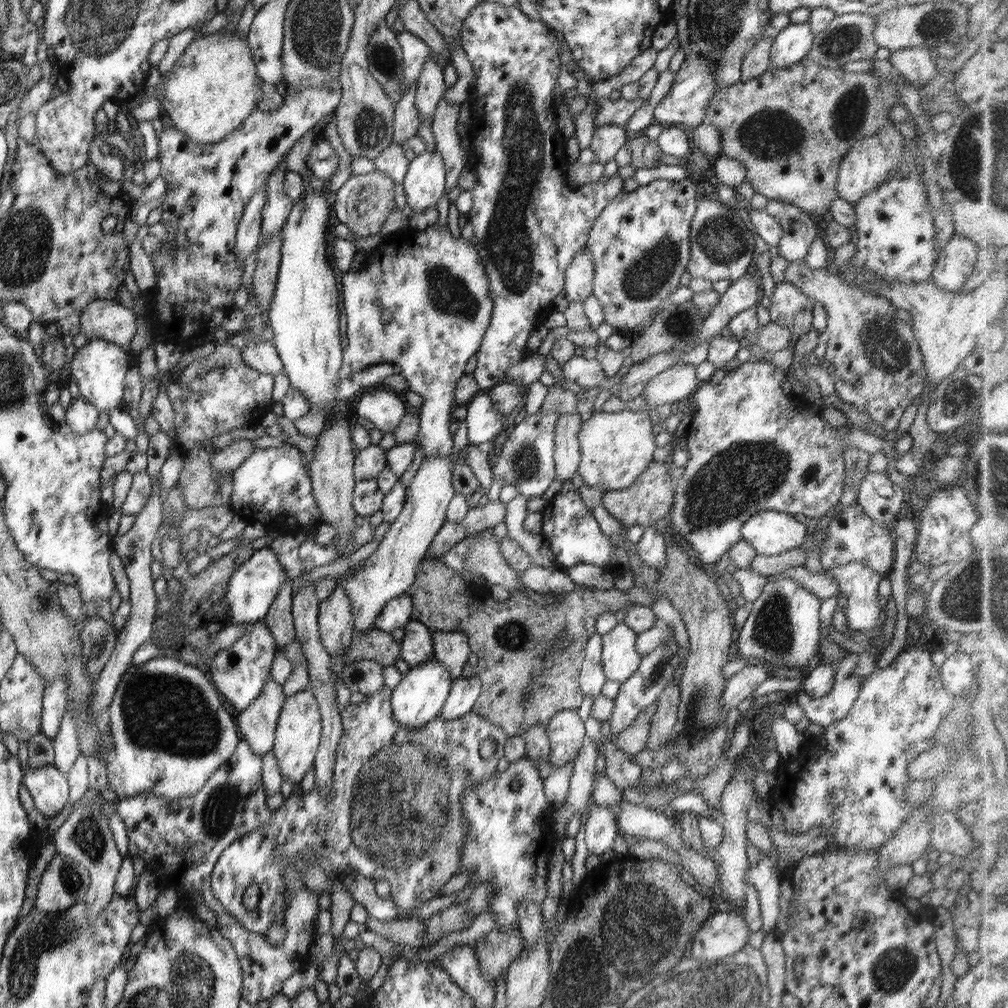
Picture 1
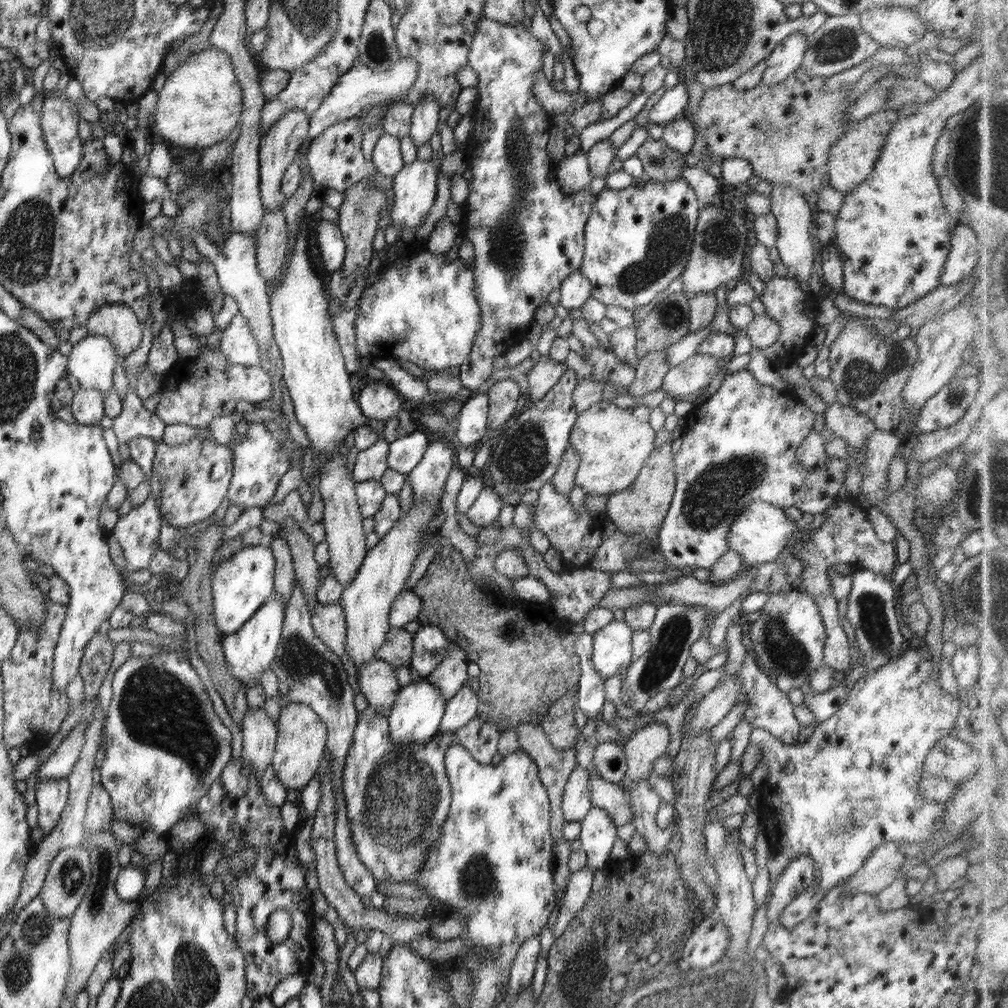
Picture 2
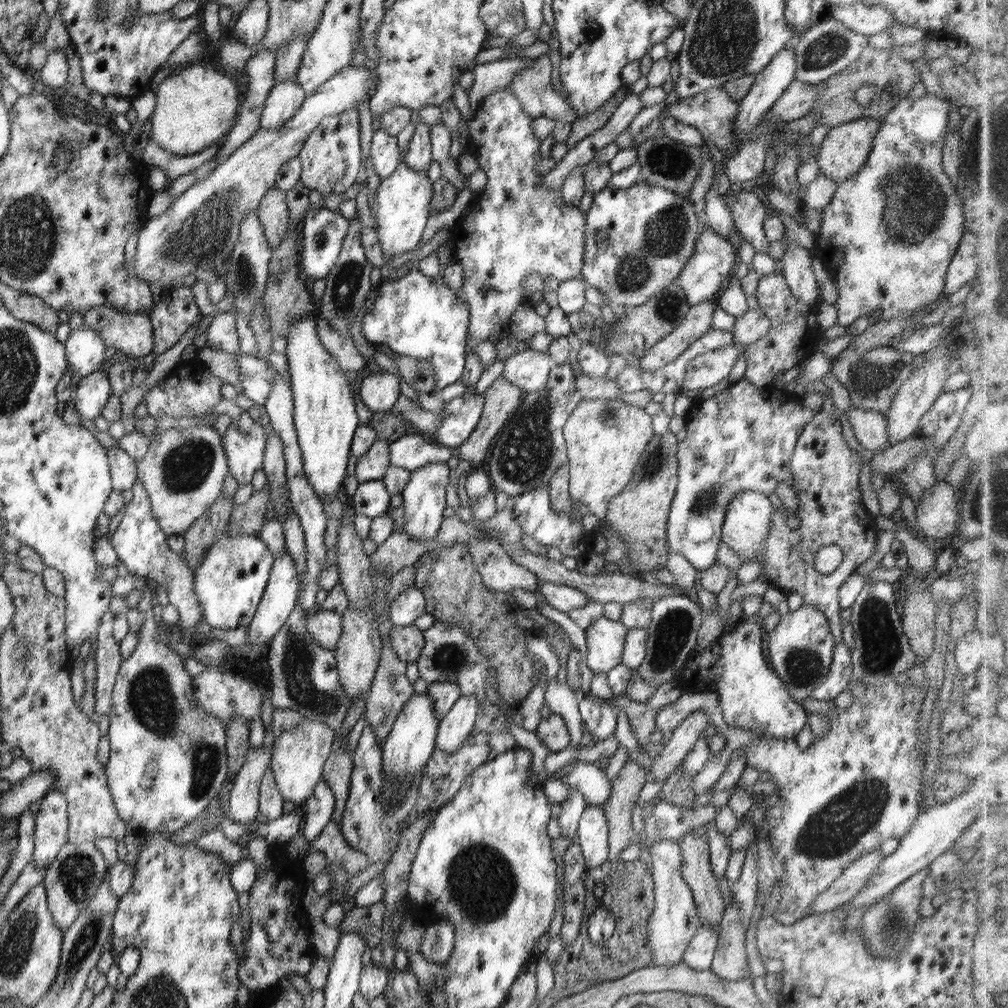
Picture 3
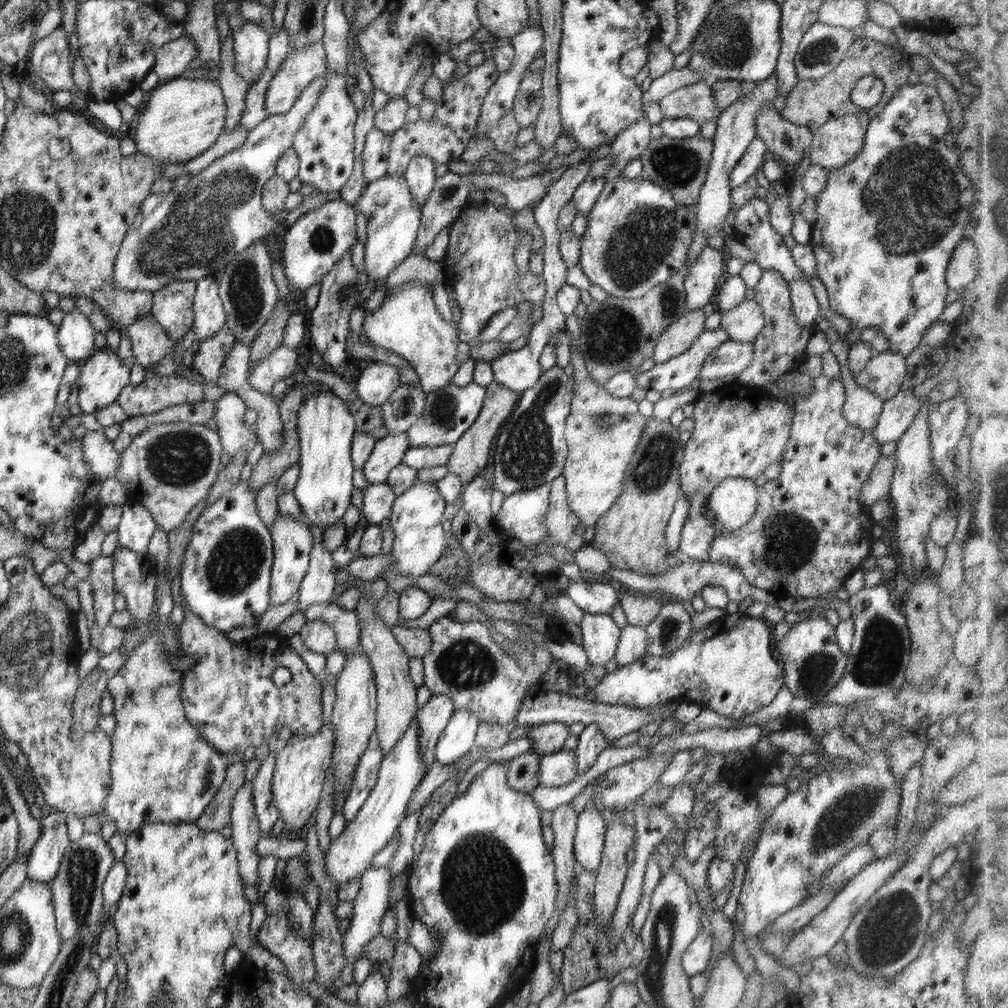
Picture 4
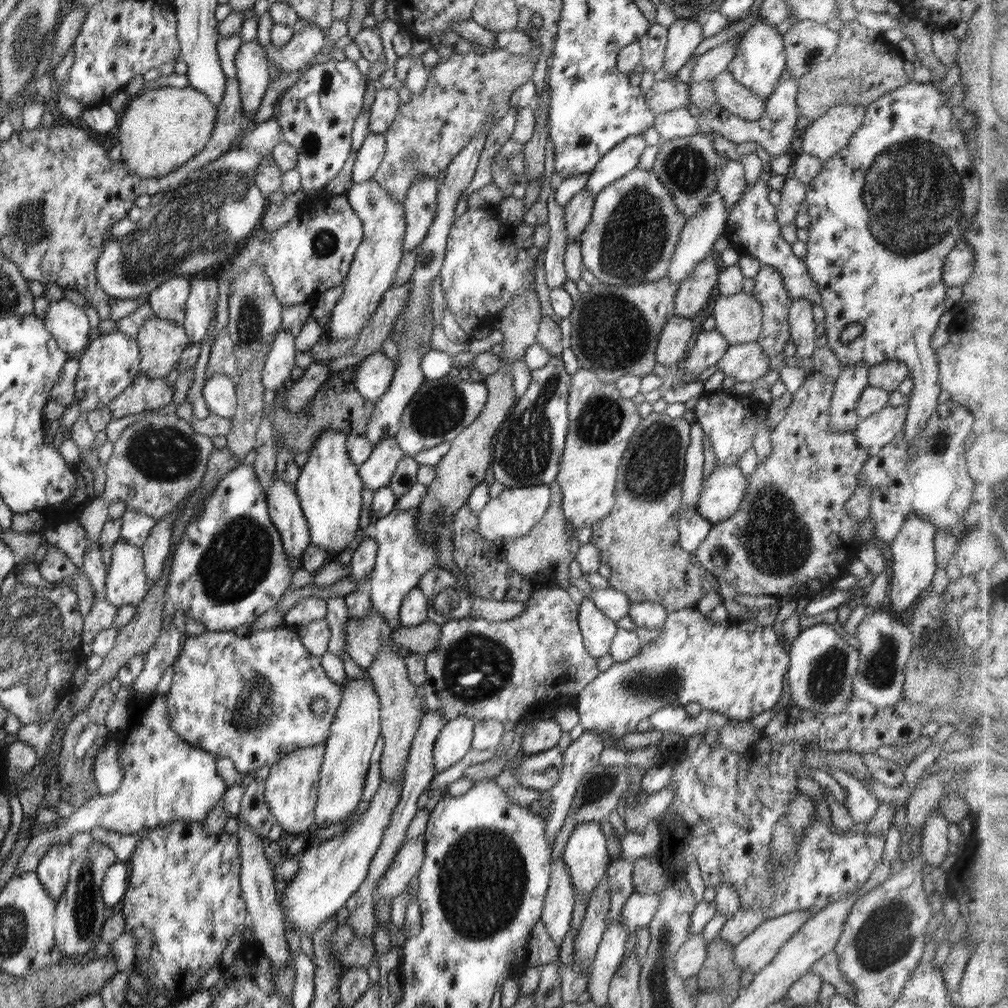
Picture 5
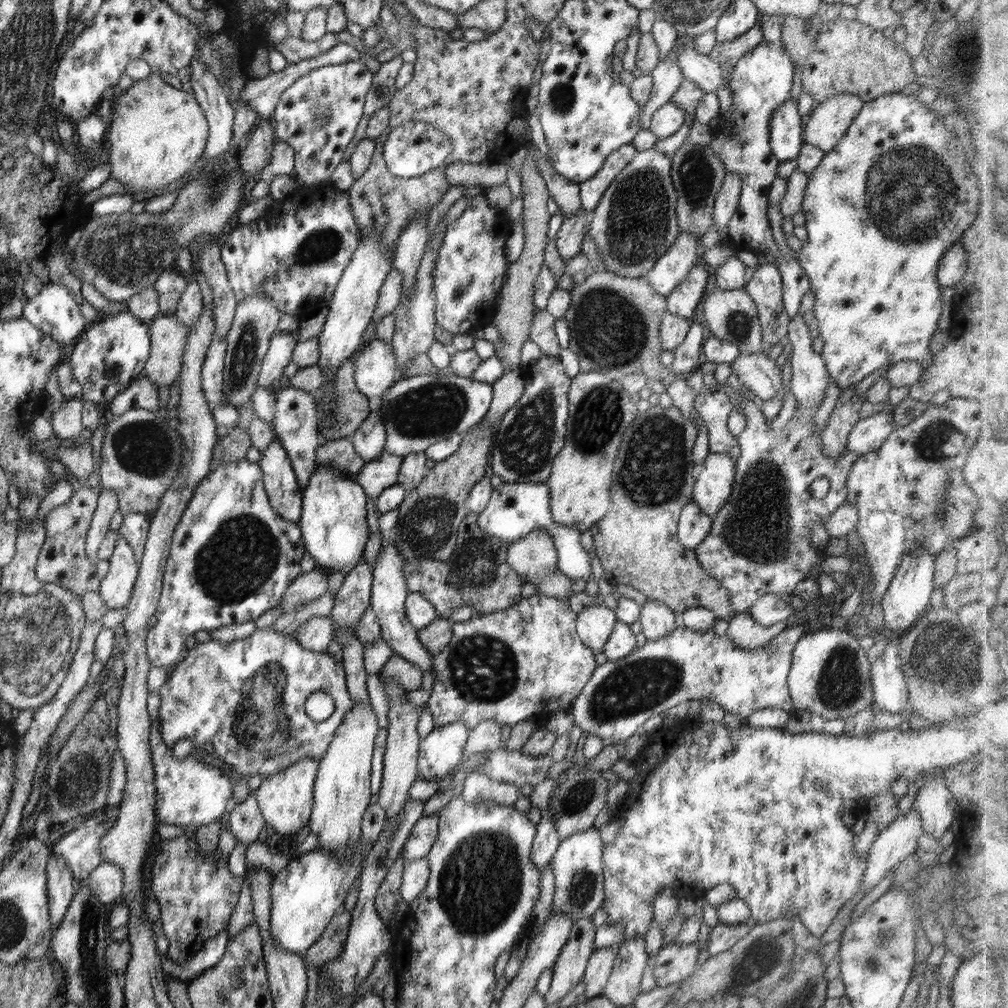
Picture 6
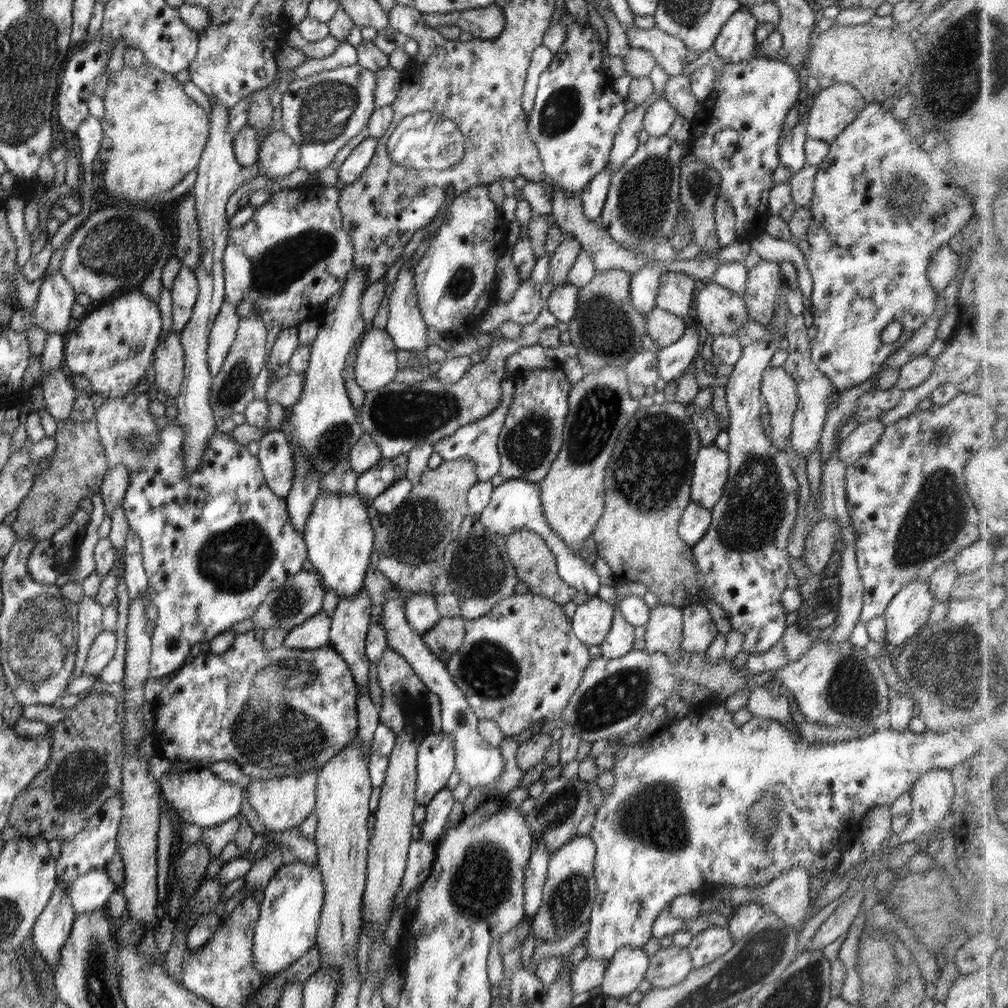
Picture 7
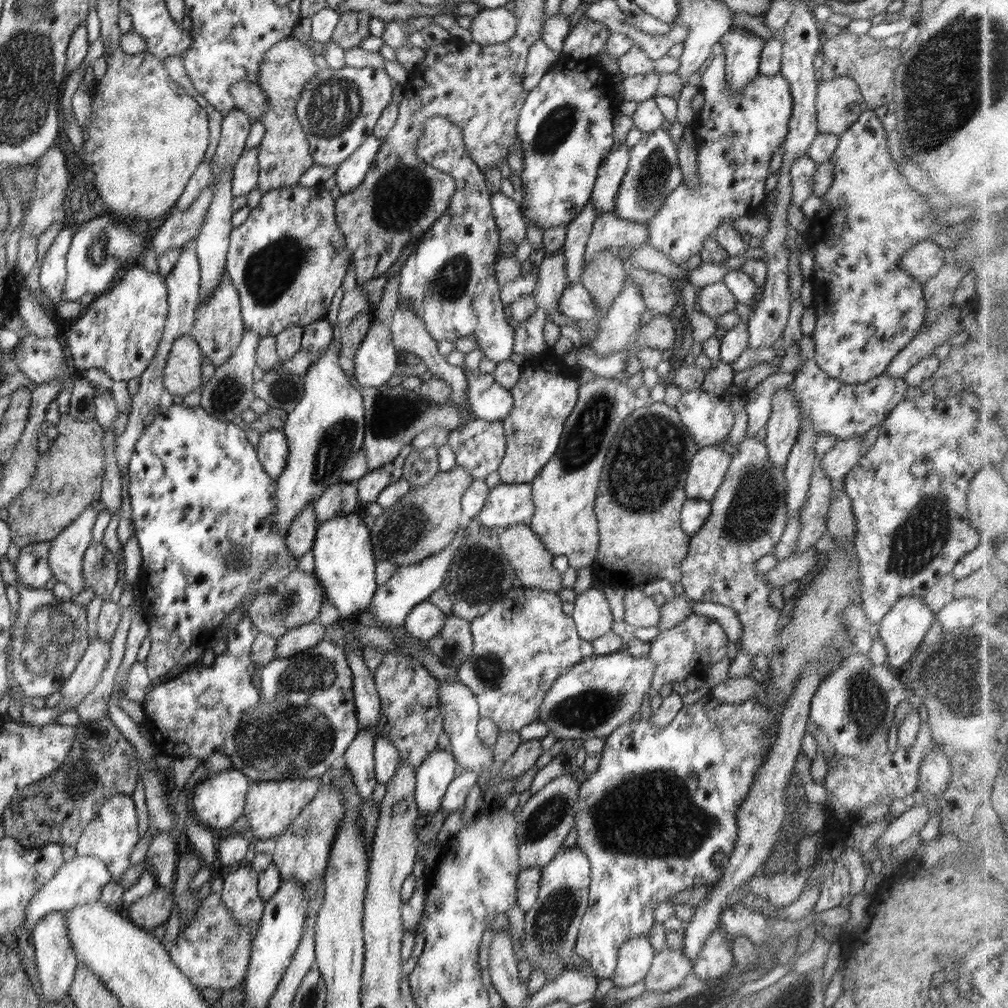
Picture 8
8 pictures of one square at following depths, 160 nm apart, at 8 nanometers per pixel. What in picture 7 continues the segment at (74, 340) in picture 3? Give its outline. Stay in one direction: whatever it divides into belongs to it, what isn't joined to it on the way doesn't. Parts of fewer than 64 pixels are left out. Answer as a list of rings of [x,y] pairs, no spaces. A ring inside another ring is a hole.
[[[60,271],[48,275],[39,288],[36,304],[30,312],[13,316],[9,328],[26,332],[30,324],[38,324],[46,332],[66,336],[73,329],[73,306],[77,294]]]

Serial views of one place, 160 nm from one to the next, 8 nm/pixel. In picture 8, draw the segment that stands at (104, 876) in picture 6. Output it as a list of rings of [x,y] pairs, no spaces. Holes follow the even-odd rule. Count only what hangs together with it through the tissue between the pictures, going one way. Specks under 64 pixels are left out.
[[[77,856],[70,861],[65,861],[57,874],[50,879],[26,905],[26,922],[24,928],[32,930],[42,918],[50,912],[72,911],[78,905],[92,903],[100,899],[102,889],[111,882],[112,875],[104,862],[95,856]]]

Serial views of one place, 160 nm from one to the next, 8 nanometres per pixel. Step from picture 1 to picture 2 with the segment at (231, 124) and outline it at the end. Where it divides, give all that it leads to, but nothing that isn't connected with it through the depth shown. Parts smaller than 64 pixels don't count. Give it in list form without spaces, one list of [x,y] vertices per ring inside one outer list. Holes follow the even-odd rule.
[[[209,46],[199,54],[190,56],[166,77],[157,96],[151,125],[173,150],[204,151],[225,140],[236,128],[243,111],[242,89],[230,56],[219,48]]]

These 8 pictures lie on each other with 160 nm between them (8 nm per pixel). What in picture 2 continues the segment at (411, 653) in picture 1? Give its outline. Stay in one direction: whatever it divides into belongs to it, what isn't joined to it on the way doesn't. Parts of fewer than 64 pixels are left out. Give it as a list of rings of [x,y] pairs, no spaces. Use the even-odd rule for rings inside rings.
[[[420,625],[413,634],[413,653],[409,666],[419,672],[420,677],[427,678],[436,668],[452,645],[456,645],[434,625]]]

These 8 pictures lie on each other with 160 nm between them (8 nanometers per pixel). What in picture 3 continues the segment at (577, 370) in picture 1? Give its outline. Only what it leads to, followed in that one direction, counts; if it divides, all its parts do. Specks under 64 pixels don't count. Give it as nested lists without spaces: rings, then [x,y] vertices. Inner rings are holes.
[[[527,348],[507,357],[502,377],[521,388],[524,394],[538,392],[546,386],[552,365],[547,354]]]

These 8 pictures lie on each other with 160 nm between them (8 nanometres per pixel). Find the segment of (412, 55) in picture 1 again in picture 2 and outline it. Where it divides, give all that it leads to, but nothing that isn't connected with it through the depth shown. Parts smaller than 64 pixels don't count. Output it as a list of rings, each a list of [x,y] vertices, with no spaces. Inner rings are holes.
[[[410,58],[399,59],[388,71],[369,72],[366,65],[356,60],[350,71],[337,80],[330,94],[309,119],[309,140],[320,136],[330,126],[358,116],[364,107],[390,100],[407,92],[418,78],[418,64]]]

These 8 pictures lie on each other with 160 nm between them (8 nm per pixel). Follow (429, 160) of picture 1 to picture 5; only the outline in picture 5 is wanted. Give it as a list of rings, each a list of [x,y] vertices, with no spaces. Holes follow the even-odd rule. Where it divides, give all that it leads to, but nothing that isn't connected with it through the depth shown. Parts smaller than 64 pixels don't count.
[[[374,180],[352,183],[345,194],[352,211],[363,224],[363,239],[353,256],[345,276],[344,293],[334,306],[330,320],[330,335],[334,340],[354,339],[379,307],[383,294],[393,285],[396,271],[405,253],[406,219],[400,202]]]

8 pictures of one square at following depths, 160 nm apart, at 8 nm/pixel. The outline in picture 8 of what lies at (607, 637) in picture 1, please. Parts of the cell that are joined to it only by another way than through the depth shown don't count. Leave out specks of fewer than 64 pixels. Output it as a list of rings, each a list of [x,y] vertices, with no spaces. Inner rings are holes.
[[[587,589],[578,594],[573,603],[571,617],[582,640],[591,643],[611,630],[614,618],[602,589]]]

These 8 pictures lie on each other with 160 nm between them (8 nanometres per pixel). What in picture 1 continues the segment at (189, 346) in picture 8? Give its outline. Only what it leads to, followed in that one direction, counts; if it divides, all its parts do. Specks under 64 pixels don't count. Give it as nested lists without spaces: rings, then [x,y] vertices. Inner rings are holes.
[[[96,299],[87,304],[81,313],[81,333],[89,340],[102,339],[121,345],[126,351],[130,350],[130,342],[136,334],[136,316],[134,311],[114,299]]]

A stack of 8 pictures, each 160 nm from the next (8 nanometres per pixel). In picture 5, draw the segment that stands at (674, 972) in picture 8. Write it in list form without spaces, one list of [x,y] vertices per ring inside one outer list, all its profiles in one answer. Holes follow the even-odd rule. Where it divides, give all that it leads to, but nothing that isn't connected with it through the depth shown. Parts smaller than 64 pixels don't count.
[[[702,934],[692,935],[672,957],[675,972],[683,979],[697,975],[706,961],[707,944]]]

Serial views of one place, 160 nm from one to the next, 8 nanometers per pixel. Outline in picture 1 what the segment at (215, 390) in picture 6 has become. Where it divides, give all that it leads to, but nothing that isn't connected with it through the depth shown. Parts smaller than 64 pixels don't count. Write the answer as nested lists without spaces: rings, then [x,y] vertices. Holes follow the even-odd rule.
[[[285,444],[256,449],[232,472],[232,487],[228,505],[248,522],[263,524],[266,532],[284,530],[285,535],[302,533],[315,539],[319,525],[323,524],[322,513],[311,490],[311,479],[306,472],[305,459],[295,446]]]

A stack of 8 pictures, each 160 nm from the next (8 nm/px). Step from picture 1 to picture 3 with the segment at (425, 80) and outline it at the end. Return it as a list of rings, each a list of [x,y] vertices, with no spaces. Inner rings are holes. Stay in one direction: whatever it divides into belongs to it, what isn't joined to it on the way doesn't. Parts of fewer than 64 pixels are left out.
[[[416,113],[411,120],[414,122],[415,130],[404,162],[415,171],[426,173],[433,159],[431,157],[431,125],[426,124]]]

